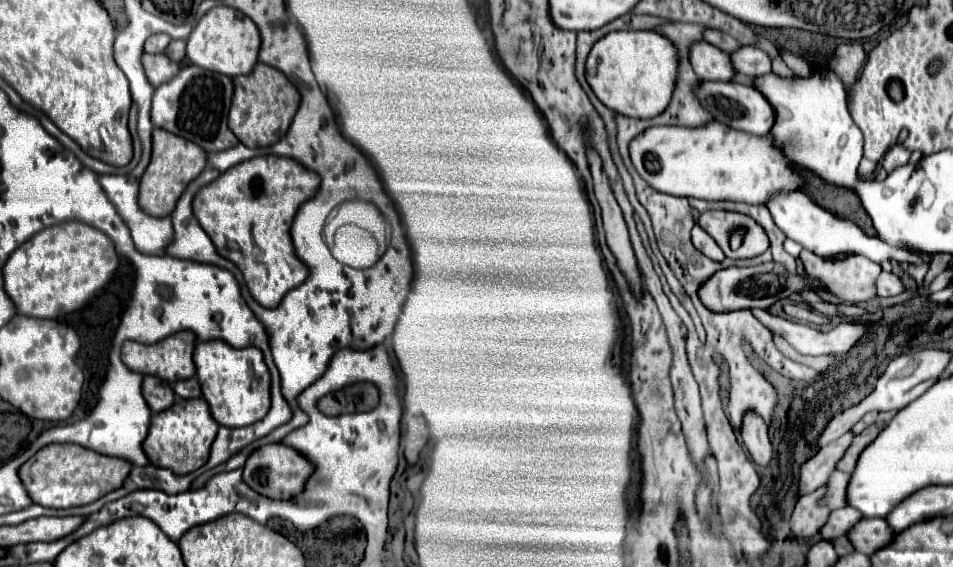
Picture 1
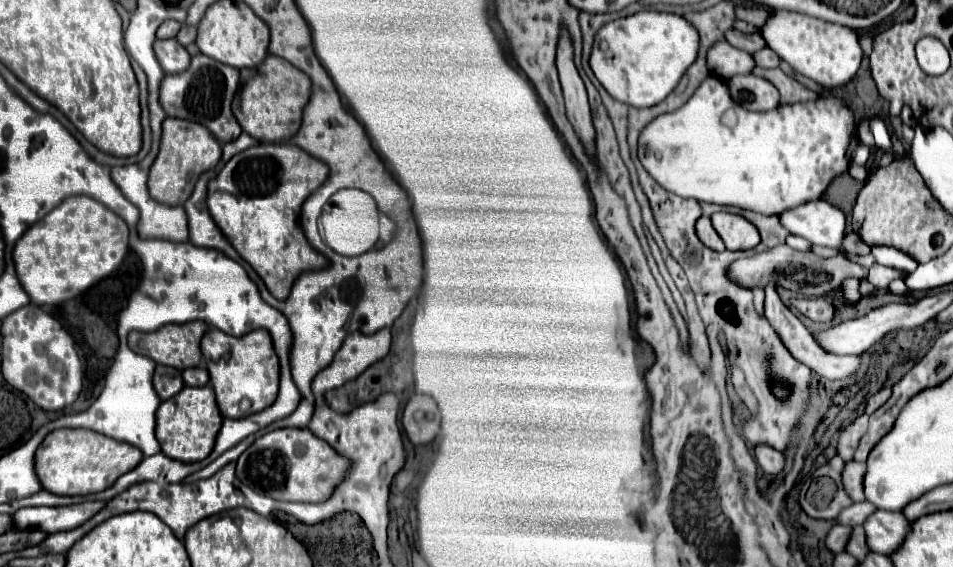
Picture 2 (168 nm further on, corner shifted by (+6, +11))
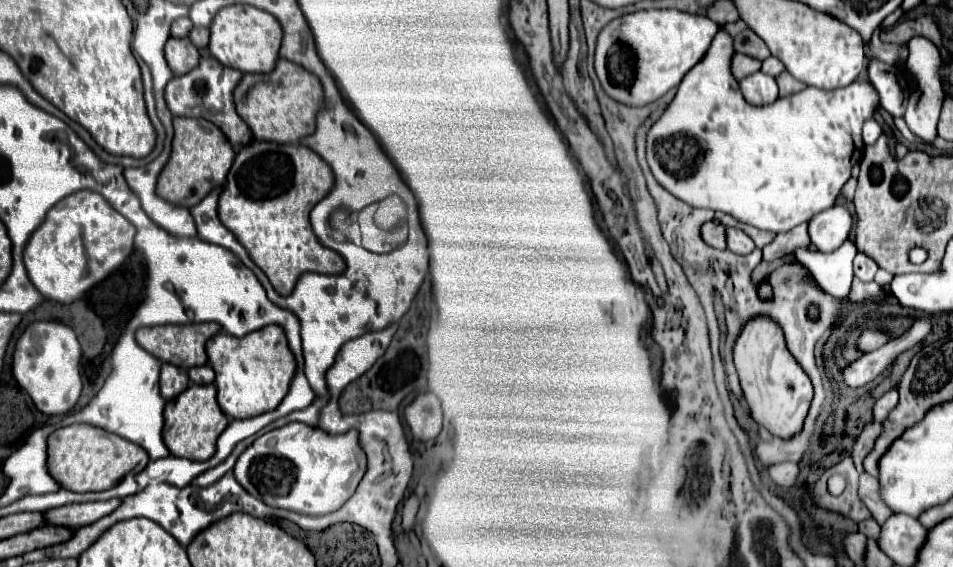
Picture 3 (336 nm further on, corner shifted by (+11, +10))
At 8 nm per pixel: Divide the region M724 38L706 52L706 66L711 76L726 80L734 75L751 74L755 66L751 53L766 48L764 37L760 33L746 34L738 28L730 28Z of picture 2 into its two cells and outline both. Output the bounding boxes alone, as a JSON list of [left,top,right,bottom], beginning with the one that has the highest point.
[[724,28,767,54],[705,40,755,80]]

